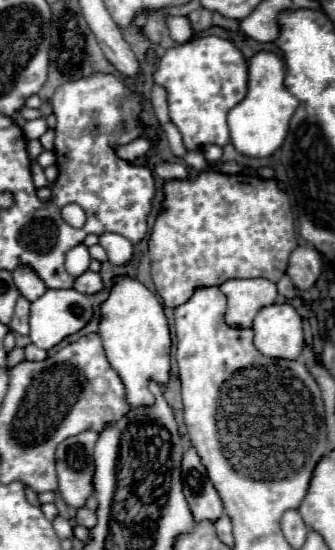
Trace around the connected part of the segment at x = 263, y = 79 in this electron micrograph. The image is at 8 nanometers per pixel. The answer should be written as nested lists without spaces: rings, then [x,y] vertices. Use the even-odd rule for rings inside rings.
[[[259,52],[249,60],[249,90],[243,102],[229,110],[229,130],[231,144],[235,150],[249,158],[267,158],[281,148],[287,132],[289,120],[297,110],[299,102],[283,86],[285,68],[279,56],[273,52]]]

